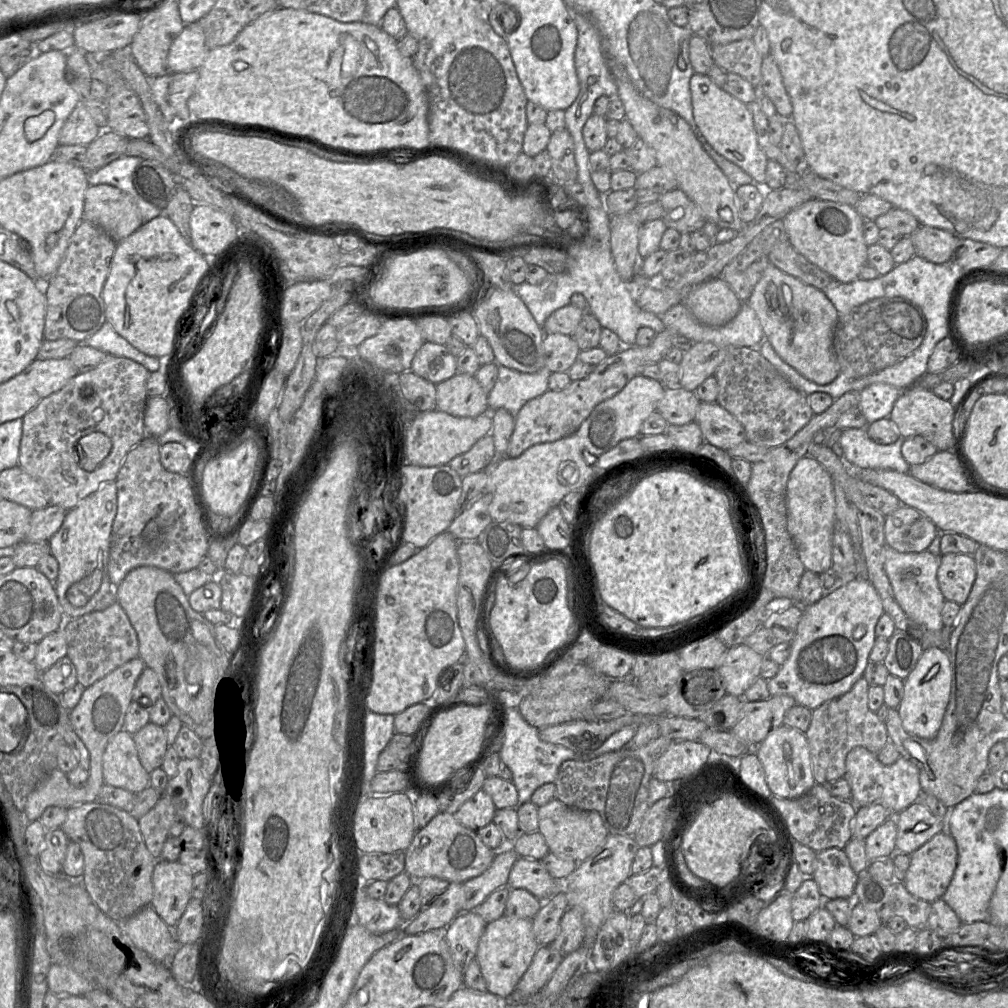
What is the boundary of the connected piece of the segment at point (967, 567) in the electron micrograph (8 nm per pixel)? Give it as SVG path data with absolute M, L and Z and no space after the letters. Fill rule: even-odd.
M948 553L940 556L937 580L945 600L963 605L975 578L976 565L973 555Z

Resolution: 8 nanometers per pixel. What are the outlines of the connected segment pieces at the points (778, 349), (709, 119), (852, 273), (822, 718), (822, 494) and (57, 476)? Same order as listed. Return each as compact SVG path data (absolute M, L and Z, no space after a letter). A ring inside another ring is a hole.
M769 263L747 303L755 311L766 339L779 357L806 379L825 385L840 373L833 337L839 314L823 291Z
M694 73L690 79L690 91L693 117L703 138L718 154L739 166L752 177L756 185L764 188L766 166L769 159L758 145L753 117L745 104L715 85L707 74Z
M812 199L789 212L782 218L788 241L794 249L810 262L828 273L840 283L852 282L859 278L862 266L867 263L867 248L863 235L864 219L850 205L834 201Z
M862 676L850 691L812 710L811 722L805 736L816 783L823 784L844 777L846 757L853 748L864 747L877 755L890 741L885 723L868 707L869 687Z
M805 455L790 473L786 488L787 529L806 570L823 574L832 568L832 539L836 525L833 480L813 457Z
M107 354L106 360L93 370L78 373L60 390L43 398L23 419L23 431L20 442L19 466L29 475L44 482L48 490L49 505L57 505L70 510L76 507L84 498L94 493L103 482L116 480L122 462L129 453L146 436L144 425L145 407L148 400L146 392L150 372L140 363L121 356Z

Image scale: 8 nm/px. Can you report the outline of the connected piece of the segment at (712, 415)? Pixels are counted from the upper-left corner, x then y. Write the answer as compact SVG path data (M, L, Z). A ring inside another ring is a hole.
M701 402L694 421L699 425L704 441L717 448L727 451L747 441L742 424L717 402Z

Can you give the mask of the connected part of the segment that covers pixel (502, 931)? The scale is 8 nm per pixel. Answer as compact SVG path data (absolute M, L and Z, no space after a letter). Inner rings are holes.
M503 915L488 923L481 935L475 955L487 991L501 999L509 999L517 983L528 969L539 945L532 929L532 919L513 918Z

